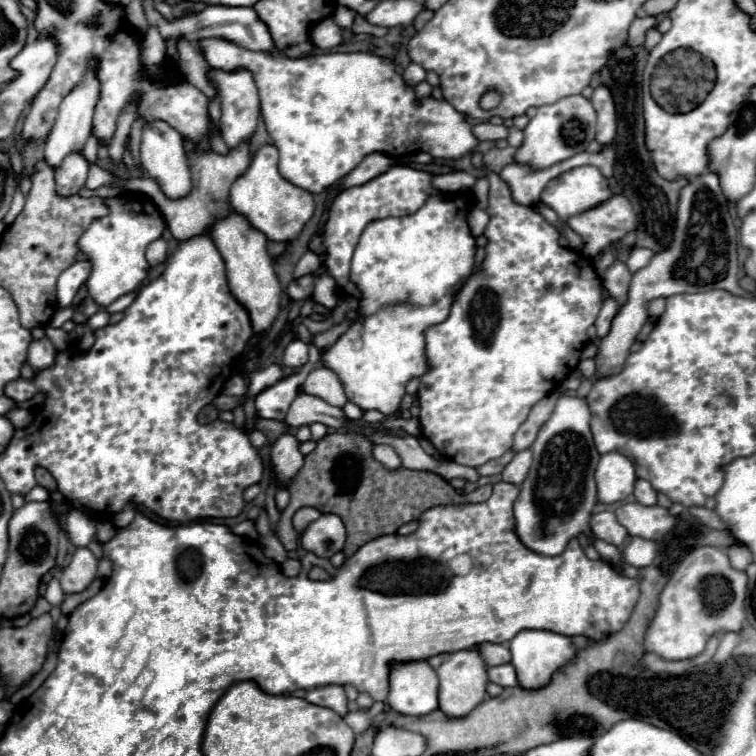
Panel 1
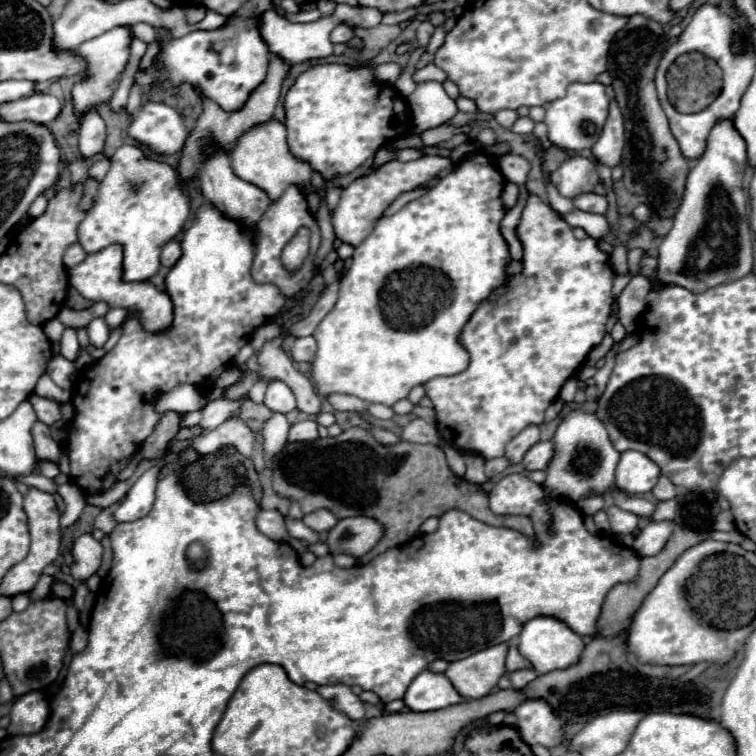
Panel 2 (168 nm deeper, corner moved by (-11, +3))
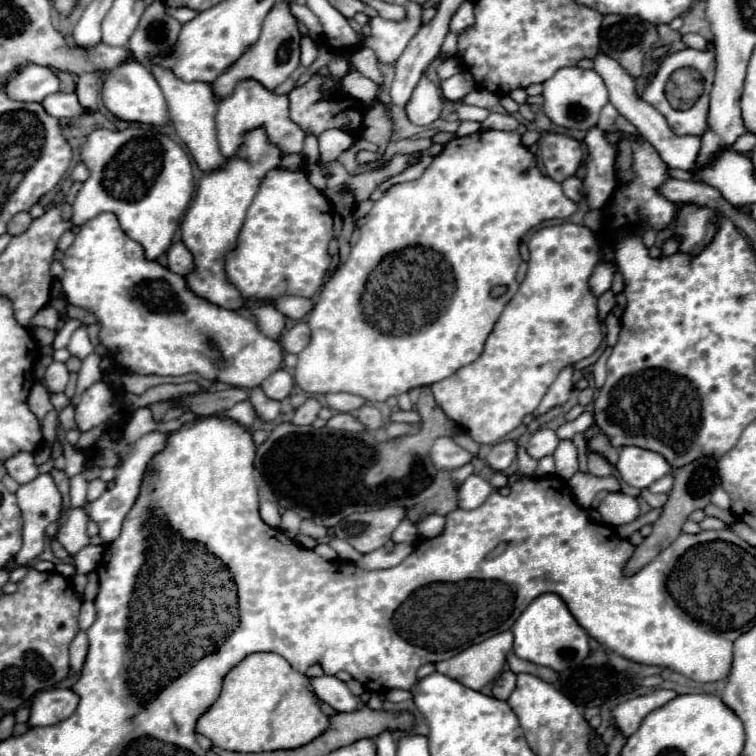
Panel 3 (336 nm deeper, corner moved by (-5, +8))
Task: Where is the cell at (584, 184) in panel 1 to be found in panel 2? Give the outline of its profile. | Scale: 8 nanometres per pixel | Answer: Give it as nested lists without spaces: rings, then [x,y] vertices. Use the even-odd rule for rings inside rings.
[[[574,154],[566,158],[554,172],[552,172],[552,184],[558,188],[558,192],[566,198],[576,198],[582,192],[592,192],[594,186],[600,182],[598,170],[592,158]]]

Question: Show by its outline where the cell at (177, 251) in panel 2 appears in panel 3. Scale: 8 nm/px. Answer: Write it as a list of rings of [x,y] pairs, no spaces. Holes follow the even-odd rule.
[[[174,243],[168,253],[166,253],[166,259],[168,259],[168,269],[172,273],[178,273],[178,275],[186,275],[194,269],[192,265],[192,255],[190,251],[184,247],[184,243]]]

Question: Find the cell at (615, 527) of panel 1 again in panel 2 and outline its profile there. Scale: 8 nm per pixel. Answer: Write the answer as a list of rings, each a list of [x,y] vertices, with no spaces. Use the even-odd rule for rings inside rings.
[[[610,506],[606,510],[608,514],[608,522],[610,522],[610,530],[614,534],[632,534],[634,528],[638,526],[638,516],[626,510],[620,510],[618,506]]]

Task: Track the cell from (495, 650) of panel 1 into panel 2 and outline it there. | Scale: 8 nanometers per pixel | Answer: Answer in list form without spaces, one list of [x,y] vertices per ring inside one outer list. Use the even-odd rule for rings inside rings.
[[[510,646],[508,658],[506,658],[506,670],[508,672],[516,672],[516,670],[522,670],[522,668],[532,668],[532,666],[530,666],[530,662],[526,658],[520,656],[516,646]]]

